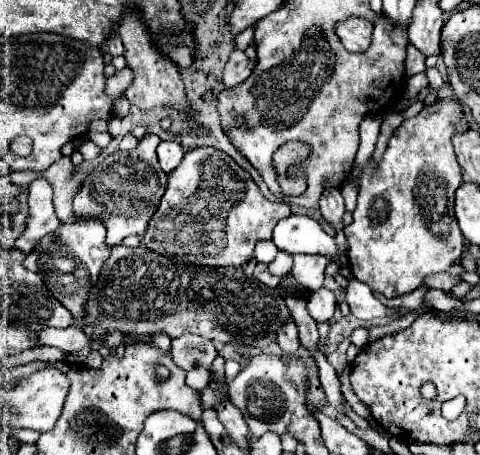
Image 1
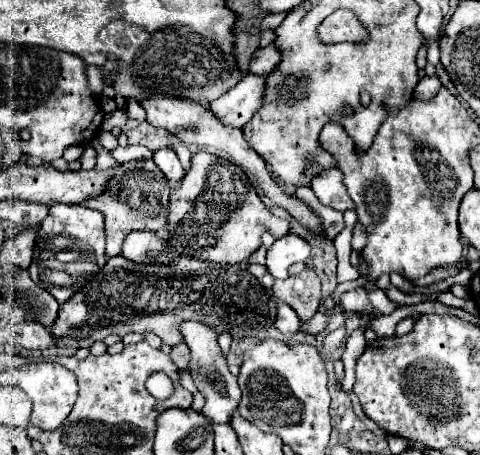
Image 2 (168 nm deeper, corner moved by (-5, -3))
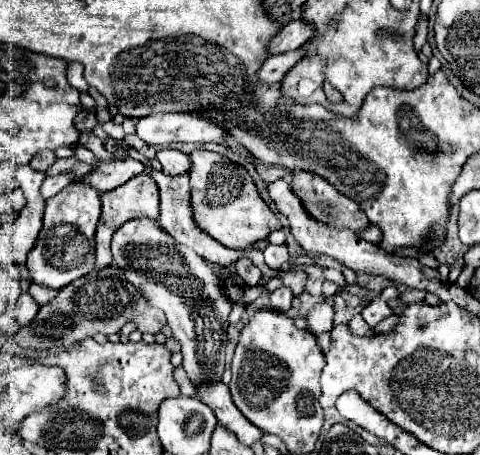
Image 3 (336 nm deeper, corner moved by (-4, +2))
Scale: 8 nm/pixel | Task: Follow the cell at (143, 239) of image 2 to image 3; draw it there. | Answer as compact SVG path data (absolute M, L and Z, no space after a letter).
M131 219L119 227L111 241L111 251L117 267L125 271L127 281L137 285L153 307L159 307L181 343L183 367L195 387L219 383L225 371L227 345L227 317L231 303L219 291L219 277L215 271L195 255L189 247L175 243L153 219Z

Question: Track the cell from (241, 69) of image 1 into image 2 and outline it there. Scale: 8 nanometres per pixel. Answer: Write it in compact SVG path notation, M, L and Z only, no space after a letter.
M268 44L266 48L258 48L252 62L250 62L250 74L270 74L278 62L282 60L282 54L280 50L274 46L274 44Z

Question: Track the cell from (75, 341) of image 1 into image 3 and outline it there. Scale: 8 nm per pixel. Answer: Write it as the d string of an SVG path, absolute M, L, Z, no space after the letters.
M29 291L21 293L21 297L19 297L17 305L13 307L13 315L15 315L17 325L19 325L19 327L29 325L29 323L31 323L31 319L35 319L37 311L39 311L39 305L33 301L33 297L29 295Z

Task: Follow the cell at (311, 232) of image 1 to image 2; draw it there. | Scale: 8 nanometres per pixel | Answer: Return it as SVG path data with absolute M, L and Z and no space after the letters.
M296 234L278 238L266 254L266 268L274 278L288 278L288 268L296 262L306 262L312 256L312 248Z

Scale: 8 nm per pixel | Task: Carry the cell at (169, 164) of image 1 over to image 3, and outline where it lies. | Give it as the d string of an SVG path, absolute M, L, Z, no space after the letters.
M175 149L157 151L157 161L161 163L161 171L167 175L181 175L189 171L189 157Z

